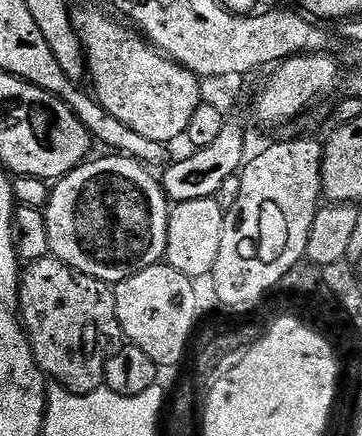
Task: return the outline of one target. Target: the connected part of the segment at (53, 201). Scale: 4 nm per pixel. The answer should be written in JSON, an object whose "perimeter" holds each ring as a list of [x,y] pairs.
{"perimeter":[[[107,155],[111,157],[99,157],[88,159],[82,165],[76,167],[66,177],[60,177],[54,182],[53,188],[50,190],[45,206],[47,215],[47,226],[49,227],[49,247],[51,248],[50,256],[65,262],[69,267],[73,267],[77,271],[81,271],[85,275],[93,275],[97,279],[108,283],[118,283],[129,279],[133,275],[137,275],[137,271],[145,271],[149,267],[160,264],[167,256],[167,240],[169,239],[169,219],[171,218],[172,206],[169,204],[167,196],[163,194],[163,187],[158,176],[155,177],[148,166],[133,160],[126,155]]]}

